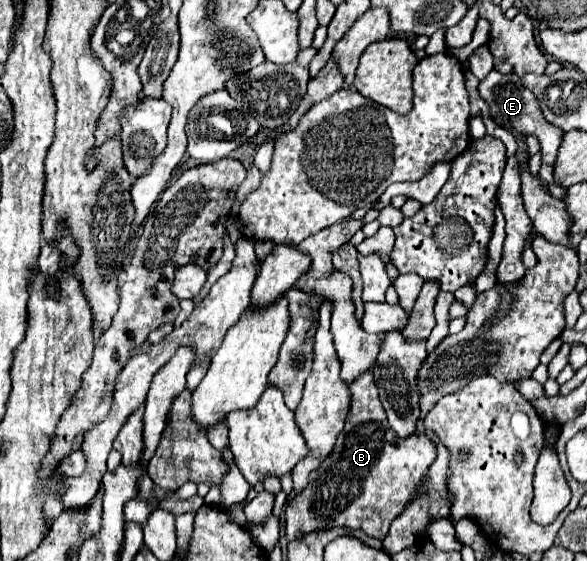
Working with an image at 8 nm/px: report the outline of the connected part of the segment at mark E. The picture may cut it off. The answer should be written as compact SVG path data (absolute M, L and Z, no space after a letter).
M492 70L478 86L478 92L480 92L480 98L488 104L490 108L490 116L492 120L506 128L506 130L514 130L516 134L522 134L522 136L536 136L538 142L540 142L540 156L542 156L542 168L540 168L540 180L544 180L548 184L548 190L554 198L562 198L562 194L566 194L566 190L554 186L554 180L552 180L552 166L554 166L554 158L556 158L556 152L558 152L558 146L560 146L560 140L562 140L562 130L558 130L556 126L550 126L550 122L544 120L542 116L542 110L538 106L538 100L534 98L534 94L522 86L522 80L518 74L502 74L498 70Z

